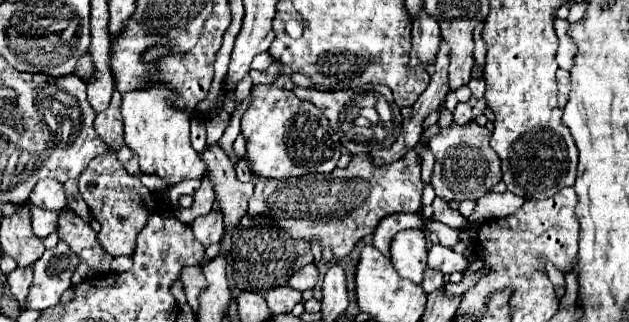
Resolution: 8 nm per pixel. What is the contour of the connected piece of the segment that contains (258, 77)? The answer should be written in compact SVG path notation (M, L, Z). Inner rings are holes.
M272 63L266 71L250 71L250 75L252 75L252 81L254 81L254 85L258 85L258 83L264 83L264 85L272 85L280 75L282 75L282 71L280 71L280 63Z

